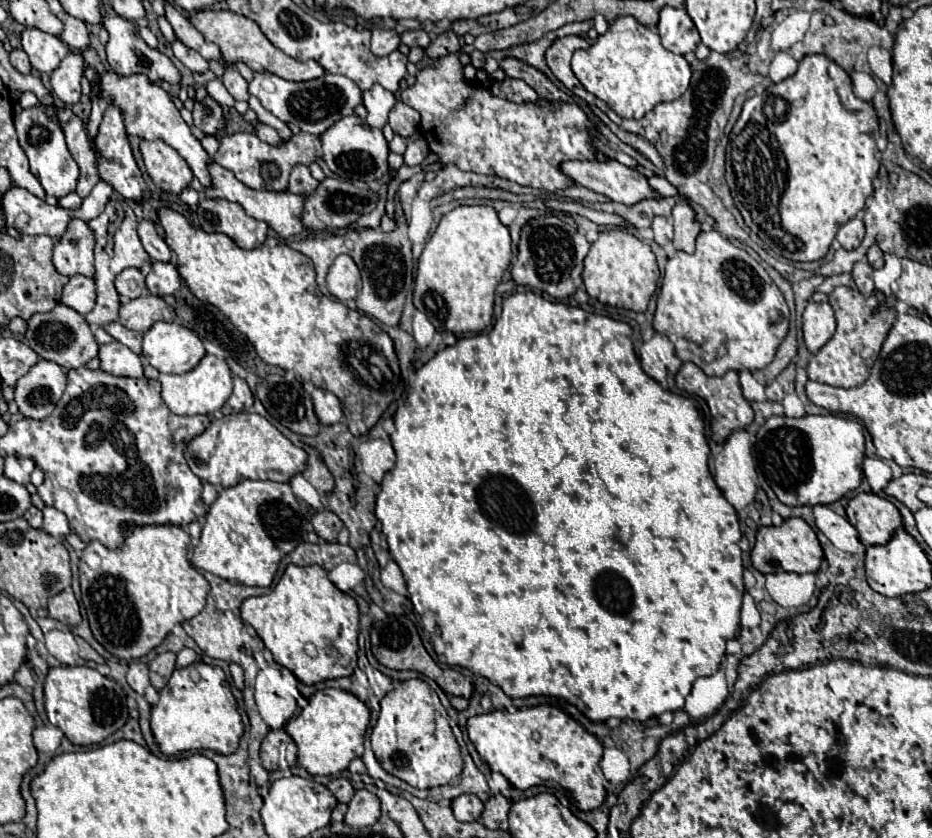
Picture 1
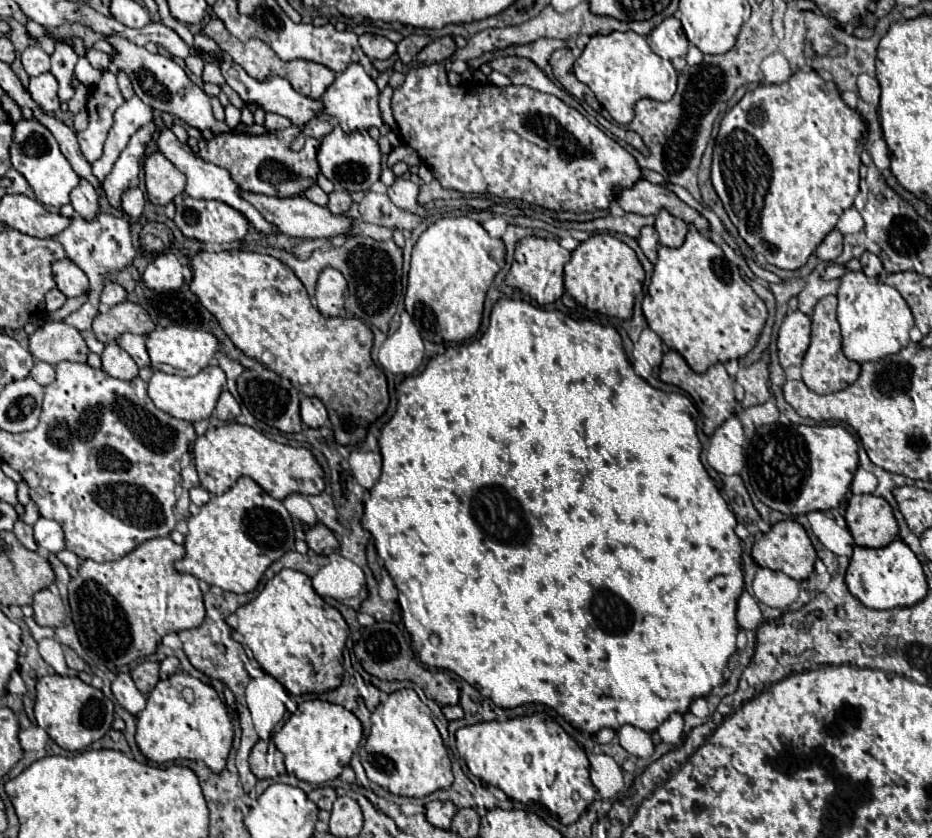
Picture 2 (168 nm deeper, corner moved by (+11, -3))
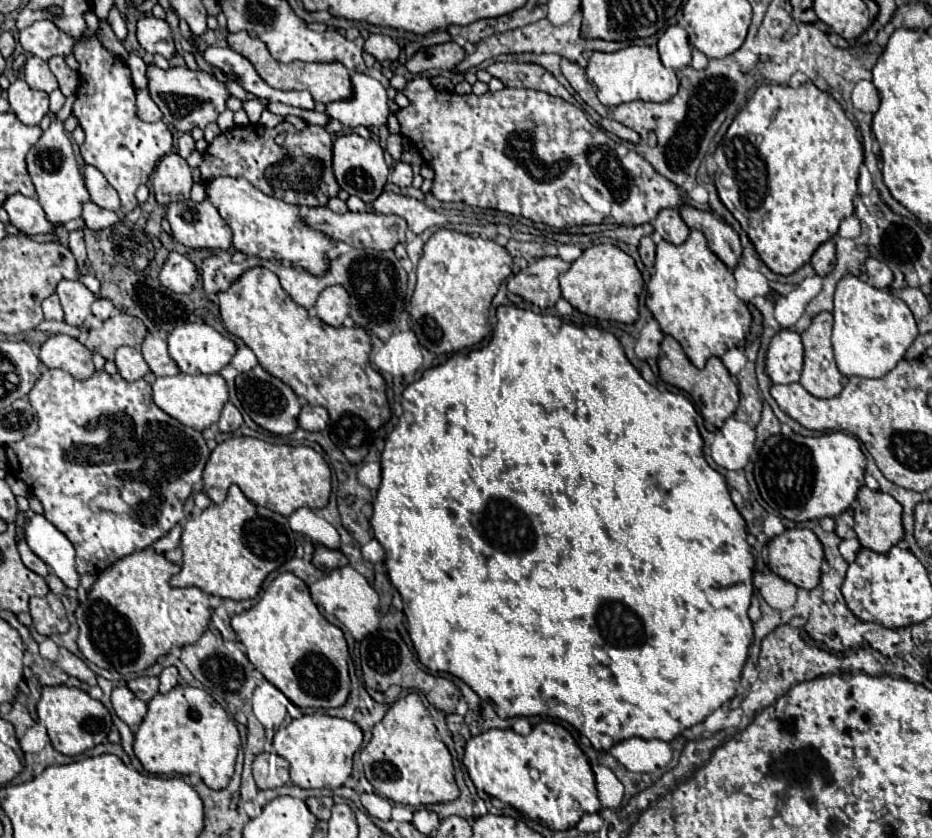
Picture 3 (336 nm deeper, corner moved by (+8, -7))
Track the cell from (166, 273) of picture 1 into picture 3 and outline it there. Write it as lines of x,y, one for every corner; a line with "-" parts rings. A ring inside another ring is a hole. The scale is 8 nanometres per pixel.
171,251
159,271
159,281
173,293
191,293
193,285
197,283
197,275
195,265
185,255

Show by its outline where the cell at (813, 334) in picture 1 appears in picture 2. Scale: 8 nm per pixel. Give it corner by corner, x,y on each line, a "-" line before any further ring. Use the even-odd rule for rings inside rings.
800,311
790,313
780,325
776,345
778,345
778,359
784,369
800,365
810,345
810,319

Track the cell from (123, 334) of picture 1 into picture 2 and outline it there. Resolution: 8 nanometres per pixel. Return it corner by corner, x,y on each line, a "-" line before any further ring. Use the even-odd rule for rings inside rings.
126,333
118,339
118,345
130,353
130,357
136,361
138,367
152,367
150,365
150,357
146,351
146,337
144,335
132,335

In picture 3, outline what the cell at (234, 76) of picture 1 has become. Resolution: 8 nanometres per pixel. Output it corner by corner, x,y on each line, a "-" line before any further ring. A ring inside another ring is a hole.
226,108
217,118
217,124
222,132
232,129
234,124
234,112

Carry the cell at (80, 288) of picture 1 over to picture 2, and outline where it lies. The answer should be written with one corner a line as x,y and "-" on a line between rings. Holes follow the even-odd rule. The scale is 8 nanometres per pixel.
52,289
46,293
46,311
58,311
66,303
66,297
62,291

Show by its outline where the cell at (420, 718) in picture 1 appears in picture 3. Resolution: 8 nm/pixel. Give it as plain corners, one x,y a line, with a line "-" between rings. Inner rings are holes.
417,693
397,699
385,717
373,727
373,737
359,755
367,781
383,797
403,805
433,805
459,797
453,779
451,753
441,741
433,717

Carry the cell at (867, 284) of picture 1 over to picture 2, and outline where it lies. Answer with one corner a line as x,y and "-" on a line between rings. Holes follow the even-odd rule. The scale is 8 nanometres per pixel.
846,271
838,289
838,323
842,335
842,353
856,363
878,361
898,353
910,343
914,317
904,297
890,285
872,283
862,271

